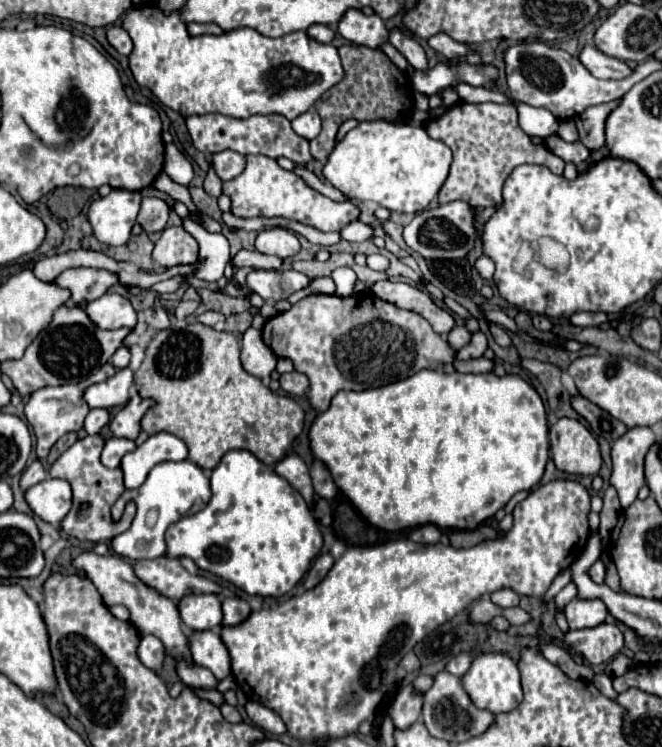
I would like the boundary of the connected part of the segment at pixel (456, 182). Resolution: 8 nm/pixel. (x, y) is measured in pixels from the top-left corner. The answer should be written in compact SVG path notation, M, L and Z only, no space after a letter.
M456 103L448 113L432 119L426 125L432 139L444 141L452 153L454 163L438 199L450 203L454 199L468 201L472 207L502 207L502 187L514 167L536 163L548 167L554 175L562 175L564 161L556 157L544 143L534 143L518 125L518 111L506 103Z

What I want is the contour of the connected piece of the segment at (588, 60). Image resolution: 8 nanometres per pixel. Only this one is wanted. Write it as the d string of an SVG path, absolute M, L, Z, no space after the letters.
M584 47L578 55L582 65L598 79L626 79L632 69L614 57L606 57L604 53L598 53L594 47Z

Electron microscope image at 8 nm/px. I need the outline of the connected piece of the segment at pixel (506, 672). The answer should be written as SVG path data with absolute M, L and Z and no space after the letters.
M482 653L482 655L478 655L472 661L470 669L464 673L462 685L464 685L466 693L470 695L470 699L472 699L472 703L476 707L488 709L494 715L496 713L504 713L504 711L512 711L522 701L518 665L506 653Z

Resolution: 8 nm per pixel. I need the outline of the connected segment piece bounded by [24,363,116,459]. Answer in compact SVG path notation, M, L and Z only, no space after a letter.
M106 363L102 365L102 369L94 375L90 375L86 381L80 381L76 385L60 385L60 387L42 387L38 391L34 391L24 407L24 415L28 419L28 423L32 425L32 431L36 435L36 455L40 459L46 459L50 449L54 447L54 443L66 435L68 431L80 431L82 425L84 425L84 417L88 415L90 407L86 405L86 401L82 399L86 387L94 385L94 383L100 383L100 381L106 381L108 377L112 377L116 373L116 369L112 367L112 363Z

